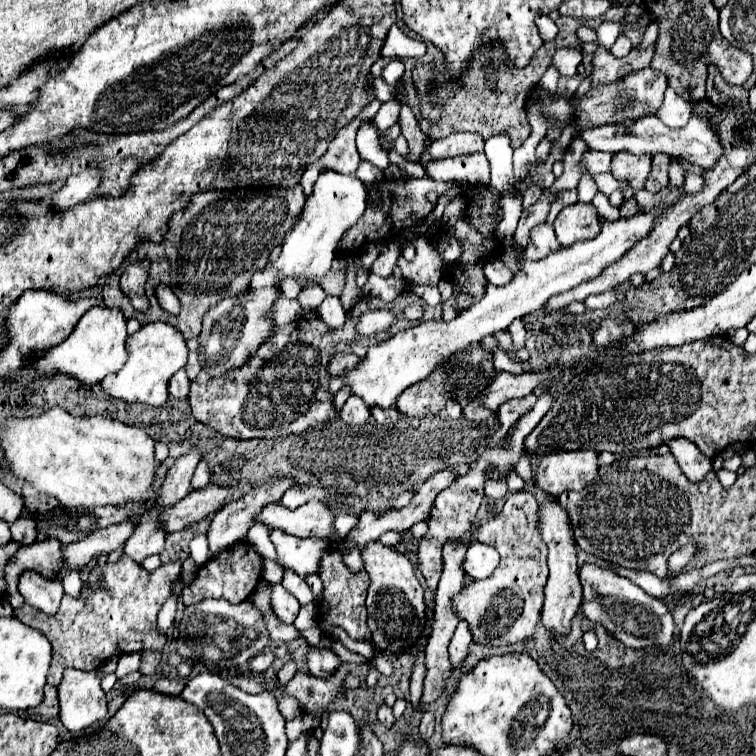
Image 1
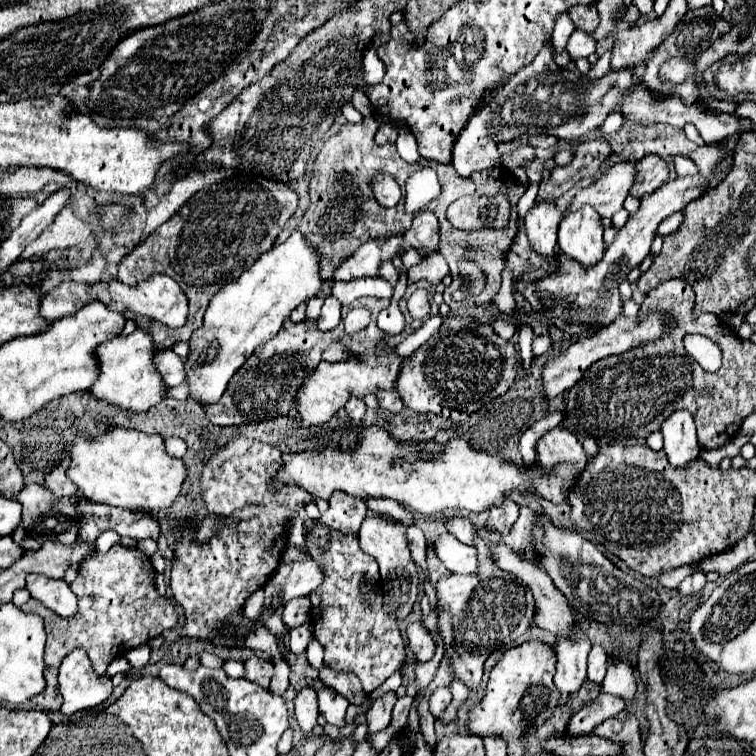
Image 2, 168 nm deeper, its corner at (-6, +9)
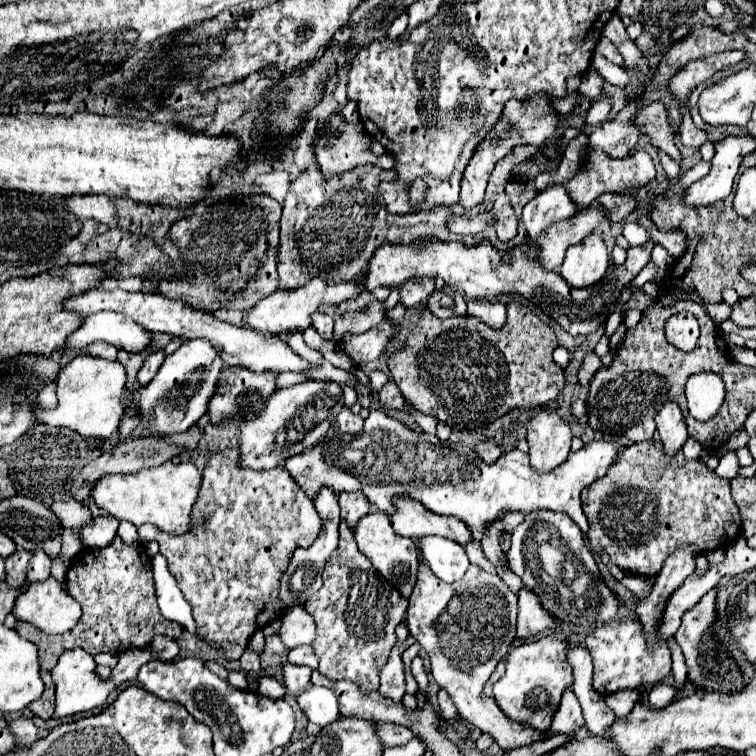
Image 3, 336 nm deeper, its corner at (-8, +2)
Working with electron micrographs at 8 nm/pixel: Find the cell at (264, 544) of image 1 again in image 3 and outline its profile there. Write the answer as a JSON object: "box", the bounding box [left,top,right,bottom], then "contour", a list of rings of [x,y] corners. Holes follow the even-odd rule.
{"box":[288,646,318,668],"contour":[[[298,646],[294,650],[288,652],[288,662],[290,664],[298,664],[298,666],[310,666],[310,668],[318,668],[316,662],[316,654],[312,650],[312,646]]]}

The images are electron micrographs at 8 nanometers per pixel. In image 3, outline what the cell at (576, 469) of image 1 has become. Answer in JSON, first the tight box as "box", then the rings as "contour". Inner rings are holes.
{"box":[528,412,572,470],"contour":[[[538,412],[528,426],[530,460],[538,470],[552,470],[568,460],[572,432],[558,414]]]}

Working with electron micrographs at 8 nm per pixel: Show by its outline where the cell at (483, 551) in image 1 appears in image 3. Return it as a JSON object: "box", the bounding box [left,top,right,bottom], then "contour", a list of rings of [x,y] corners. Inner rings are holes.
{"box":[418,536,468,582],"contour":[[[432,536],[432,538],[420,538],[418,546],[428,560],[430,570],[444,582],[456,582],[462,580],[468,570],[468,556],[464,548],[452,540]]]}

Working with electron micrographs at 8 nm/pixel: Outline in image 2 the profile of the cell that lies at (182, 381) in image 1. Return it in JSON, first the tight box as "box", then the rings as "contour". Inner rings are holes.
{"box":[154,349,184,387],"contour":[[[160,349],[158,355],[154,355],[154,365],[166,387],[176,387],[184,381],[184,359],[180,359],[172,349]]]}

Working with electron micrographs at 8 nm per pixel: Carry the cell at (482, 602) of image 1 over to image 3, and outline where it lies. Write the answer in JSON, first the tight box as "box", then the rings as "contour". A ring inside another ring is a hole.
{"box":[408,564,544,750],"contour":[[[470,564],[462,580],[446,584],[428,566],[420,566],[418,582],[408,602],[408,630],[430,656],[432,676],[450,694],[458,714],[474,728],[490,734],[506,750],[544,738],[542,732],[532,730],[528,724],[508,720],[494,698],[482,692],[498,660],[510,652],[516,640],[518,608],[512,600],[508,602],[506,588],[498,586],[498,574],[488,574],[478,564]]]}

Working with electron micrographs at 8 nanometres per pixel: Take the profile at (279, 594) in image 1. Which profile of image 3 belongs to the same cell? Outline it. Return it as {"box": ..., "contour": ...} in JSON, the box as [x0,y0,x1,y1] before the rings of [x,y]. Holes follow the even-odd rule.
{"box":[278,606,314,648],"contour":[[[292,606],[282,614],[282,628],[278,636],[286,648],[296,648],[302,644],[312,644],[314,640],[312,616],[302,606]]]}

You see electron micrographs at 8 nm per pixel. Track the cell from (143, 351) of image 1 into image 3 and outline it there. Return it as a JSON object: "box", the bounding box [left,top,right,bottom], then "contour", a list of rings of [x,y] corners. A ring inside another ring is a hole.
{"box":[36,354,130,438],"contour":[[[80,354],[68,362],[58,378],[58,406],[54,410],[36,412],[36,420],[48,426],[66,426],[82,436],[108,438],[118,430],[128,412],[130,392],[126,388],[126,370],[118,360]]]}

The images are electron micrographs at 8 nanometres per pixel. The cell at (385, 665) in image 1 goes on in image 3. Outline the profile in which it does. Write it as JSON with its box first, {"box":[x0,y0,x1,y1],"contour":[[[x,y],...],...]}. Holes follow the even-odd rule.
{"box":[304,522,408,692],"contour":[[[340,522],[340,544],[332,552],[330,560],[324,568],[324,586],[308,598],[304,608],[310,612],[310,616],[316,622],[316,640],[312,642],[312,648],[320,660],[318,670],[330,678],[330,680],[350,680],[358,684],[360,692],[376,692],[380,684],[380,670],[386,666],[390,658],[390,650],[396,644],[394,630],[402,622],[404,612],[408,608],[408,600],[400,596],[400,592],[376,572],[372,562],[360,552],[354,532],[348,530],[346,522]]]}

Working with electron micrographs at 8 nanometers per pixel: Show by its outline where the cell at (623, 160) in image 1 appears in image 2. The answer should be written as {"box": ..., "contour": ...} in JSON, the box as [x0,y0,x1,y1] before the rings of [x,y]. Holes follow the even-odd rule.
{"box":[566,161,636,217],"contour":[[[620,161],[612,169],[582,189],[566,211],[578,211],[582,205],[592,205],[600,217],[612,217],[624,203],[628,189],[636,179],[636,167],[630,161]]]}

